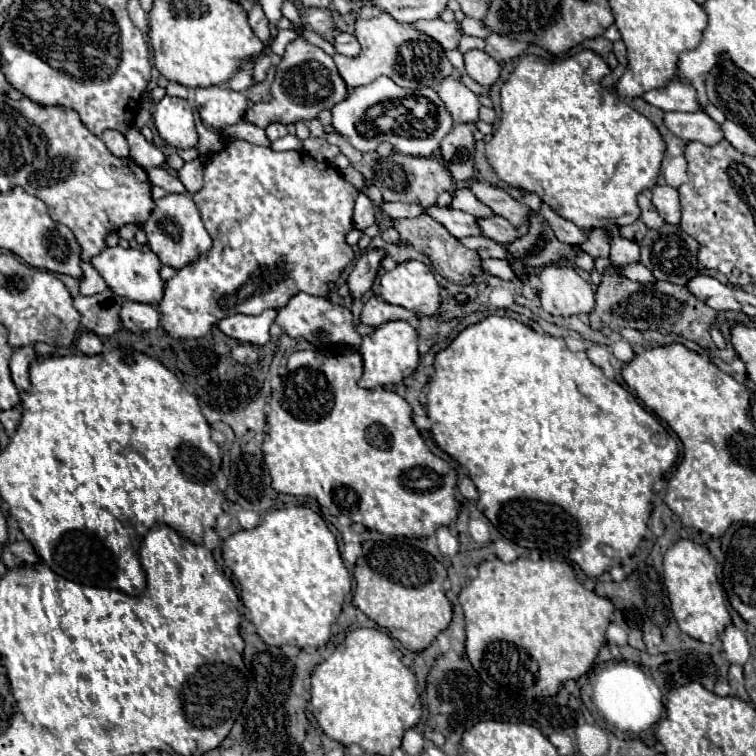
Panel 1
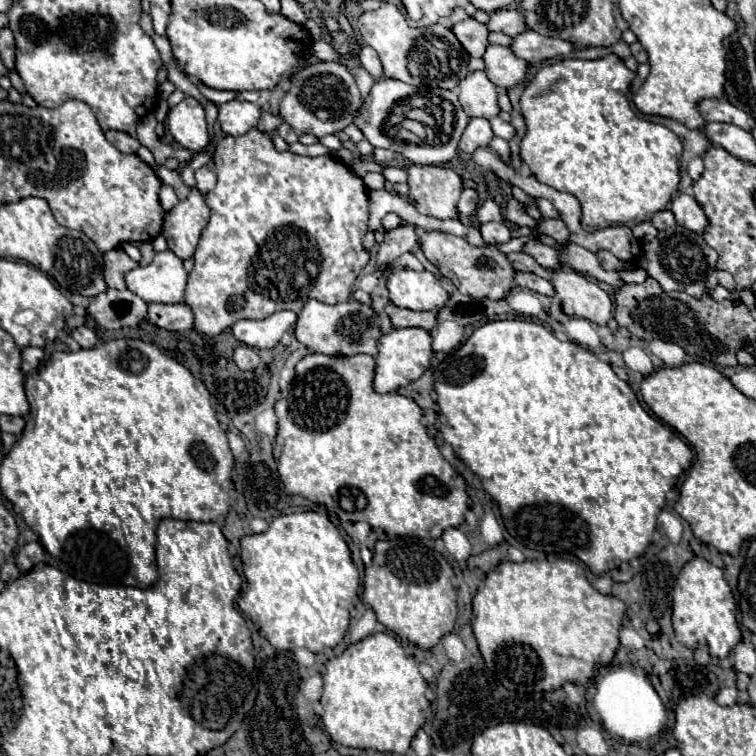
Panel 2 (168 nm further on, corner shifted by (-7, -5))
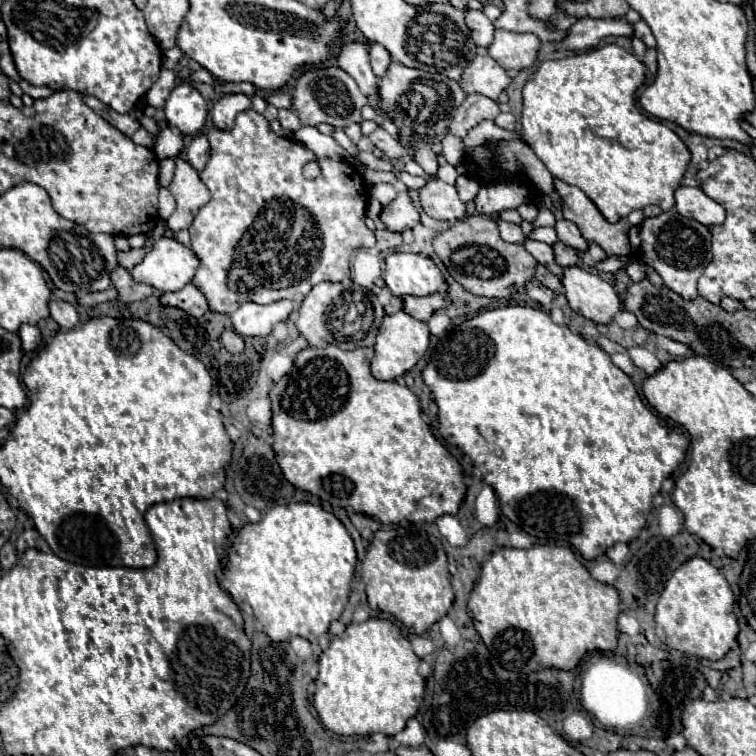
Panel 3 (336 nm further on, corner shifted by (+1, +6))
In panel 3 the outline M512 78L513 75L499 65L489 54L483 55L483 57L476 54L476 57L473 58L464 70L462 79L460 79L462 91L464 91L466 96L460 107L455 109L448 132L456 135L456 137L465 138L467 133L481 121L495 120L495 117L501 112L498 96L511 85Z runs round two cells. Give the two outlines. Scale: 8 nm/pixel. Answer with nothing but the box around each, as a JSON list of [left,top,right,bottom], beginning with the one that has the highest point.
[[460,54,513,100],[448,93,500,138]]

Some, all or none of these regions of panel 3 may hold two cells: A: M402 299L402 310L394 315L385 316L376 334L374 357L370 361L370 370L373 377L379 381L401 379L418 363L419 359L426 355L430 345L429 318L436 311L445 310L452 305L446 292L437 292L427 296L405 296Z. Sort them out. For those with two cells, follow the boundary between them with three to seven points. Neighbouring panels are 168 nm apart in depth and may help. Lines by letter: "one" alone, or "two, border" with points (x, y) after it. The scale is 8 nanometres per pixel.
A: two, border (402, 310), (415, 318), (427, 322)

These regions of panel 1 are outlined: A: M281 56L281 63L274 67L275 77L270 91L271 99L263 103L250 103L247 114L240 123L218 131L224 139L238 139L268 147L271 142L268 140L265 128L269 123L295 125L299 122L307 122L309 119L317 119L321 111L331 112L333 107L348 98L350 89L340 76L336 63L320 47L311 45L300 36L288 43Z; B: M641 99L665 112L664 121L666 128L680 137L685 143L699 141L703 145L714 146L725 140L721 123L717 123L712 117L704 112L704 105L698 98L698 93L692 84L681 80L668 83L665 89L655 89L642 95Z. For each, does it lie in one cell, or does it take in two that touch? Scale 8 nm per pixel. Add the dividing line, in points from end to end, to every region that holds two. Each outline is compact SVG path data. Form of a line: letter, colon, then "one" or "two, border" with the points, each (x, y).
A: two, border (243, 120), (249, 120), (264, 128)
B: two, border (665, 112), (673, 110), (690, 112), (701, 110), (703, 112)

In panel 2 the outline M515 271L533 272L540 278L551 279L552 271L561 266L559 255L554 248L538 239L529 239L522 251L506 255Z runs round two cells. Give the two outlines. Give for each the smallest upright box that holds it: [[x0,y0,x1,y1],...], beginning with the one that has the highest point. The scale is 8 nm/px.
[[522,239,561,271],[506,251,552,279]]

